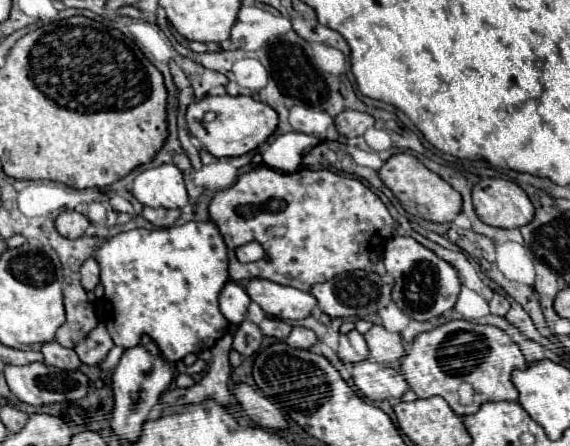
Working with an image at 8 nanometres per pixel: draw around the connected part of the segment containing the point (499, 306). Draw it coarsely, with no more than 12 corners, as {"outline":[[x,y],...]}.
{"outline":[[502,294],[490,300],[490,312],[504,316],[510,302]]}

